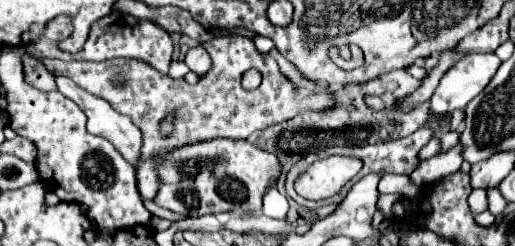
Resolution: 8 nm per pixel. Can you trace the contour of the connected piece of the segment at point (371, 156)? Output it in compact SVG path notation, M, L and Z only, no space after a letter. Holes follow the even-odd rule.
M422 126L418 132L390 140L390 142L380 142L380 144L366 144L356 148L340 148L340 152L334 154L346 154L346 156L356 156L362 160L362 169L349 181L336 196L332 196L328 202L339 204L346 197L350 188L363 178L370 170L372 172L386 172L386 174L410 174L418 166L418 152L420 148L432 138L432 130L428 126ZM372 160L372 164L368 164Z

